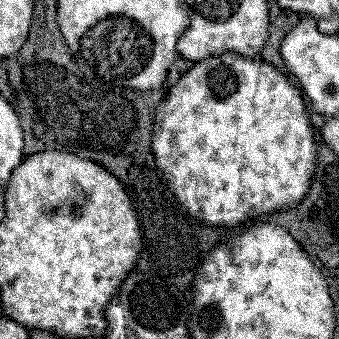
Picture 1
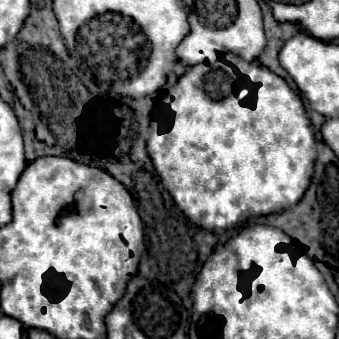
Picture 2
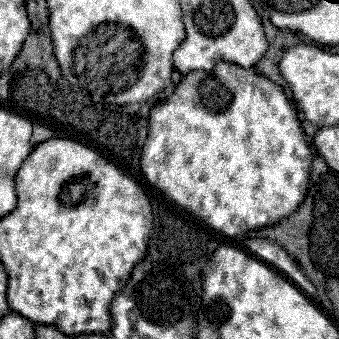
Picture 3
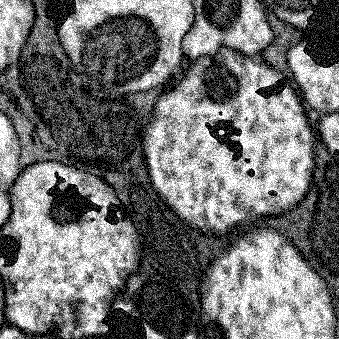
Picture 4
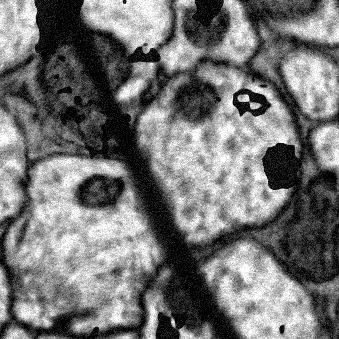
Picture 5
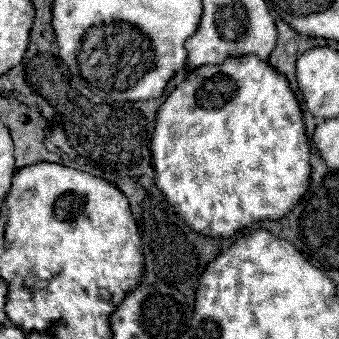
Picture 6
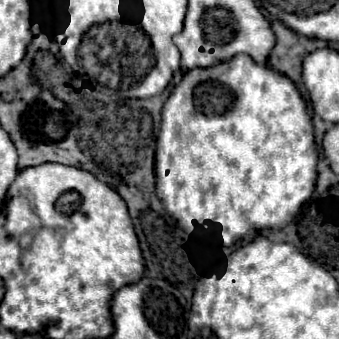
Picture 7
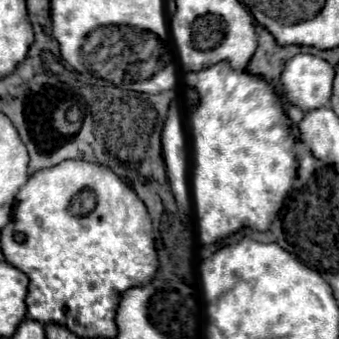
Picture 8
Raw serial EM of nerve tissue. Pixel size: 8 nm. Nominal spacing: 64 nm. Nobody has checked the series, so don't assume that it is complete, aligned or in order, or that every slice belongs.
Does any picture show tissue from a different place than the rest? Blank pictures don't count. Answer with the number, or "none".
none

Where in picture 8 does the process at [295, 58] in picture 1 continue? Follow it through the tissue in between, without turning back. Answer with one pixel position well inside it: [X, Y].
[309, 78]

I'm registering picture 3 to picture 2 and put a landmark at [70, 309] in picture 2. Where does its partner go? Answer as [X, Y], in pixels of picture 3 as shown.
[76, 300]

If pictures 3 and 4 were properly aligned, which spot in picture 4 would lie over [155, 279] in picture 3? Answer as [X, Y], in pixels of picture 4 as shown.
[153, 288]

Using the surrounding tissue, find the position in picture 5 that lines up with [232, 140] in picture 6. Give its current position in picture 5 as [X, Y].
[215, 153]

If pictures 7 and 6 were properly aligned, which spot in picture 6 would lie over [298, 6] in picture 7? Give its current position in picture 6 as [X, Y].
[297, 10]

